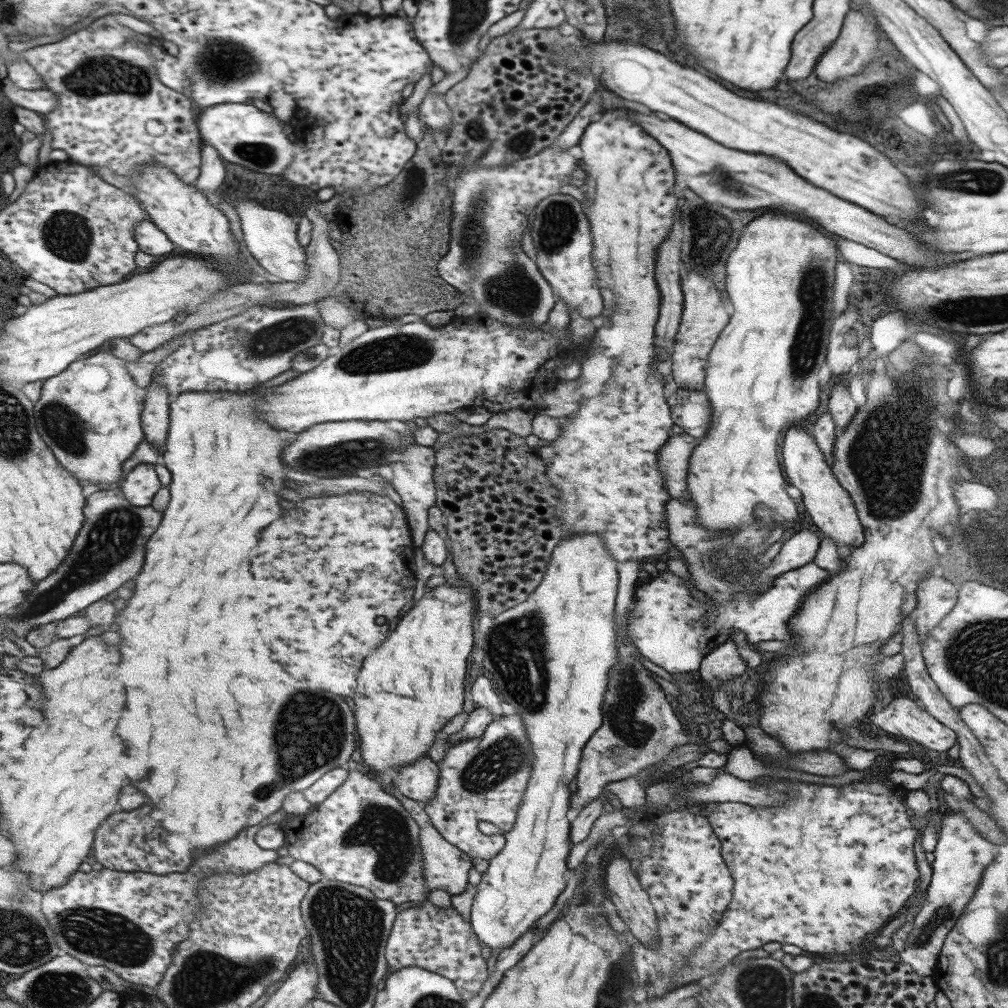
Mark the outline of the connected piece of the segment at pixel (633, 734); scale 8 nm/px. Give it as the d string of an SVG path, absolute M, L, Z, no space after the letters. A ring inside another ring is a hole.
M629 611L624 613L620 625L616 624L616 648L618 661L616 666L608 671L608 683L604 692L601 714L604 722L592 734L584 746L583 764L576 778L576 794L572 796L572 807L579 812L590 801L600 796L609 782L634 777L642 769L662 761L670 754L676 744L691 742L682 730L678 716L666 700L660 684L652 680L652 672L646 670L640 662L638 647L634 646L631 638L626 636ZM616 747L621 754L616 754Z

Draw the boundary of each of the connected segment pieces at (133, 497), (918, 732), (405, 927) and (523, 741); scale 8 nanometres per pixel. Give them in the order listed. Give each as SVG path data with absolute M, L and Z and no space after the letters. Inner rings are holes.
M141 464L123 481L122 490L132 504L147 507L155 503L156 495L163 488L156 464Z
M908 697L894 698L882 712L868 716L868 720L901 740L914 740L942 755L944 750L949 751L956 744L957 734L950 727Z
M428 899L418 906L406 905L390 931L386 960L392 972L416 966L439 973L455 982L464 1000L476 997L487 982L486 960L482 958L478 938L470 930L470 922L464 922L454 906L440 908Z
M501 716L486 727L482 736L452 745L444 759L438 762L439 786L434 799L424 803L424 810L434 828L470 858L489 861L507 846L507 832L518 819L520 803L532 774L534 757L529 743L522 716ZM474 800L484 800L486 810L472 810ZM479 822L492 823L503 834L483 834L478 828Z

